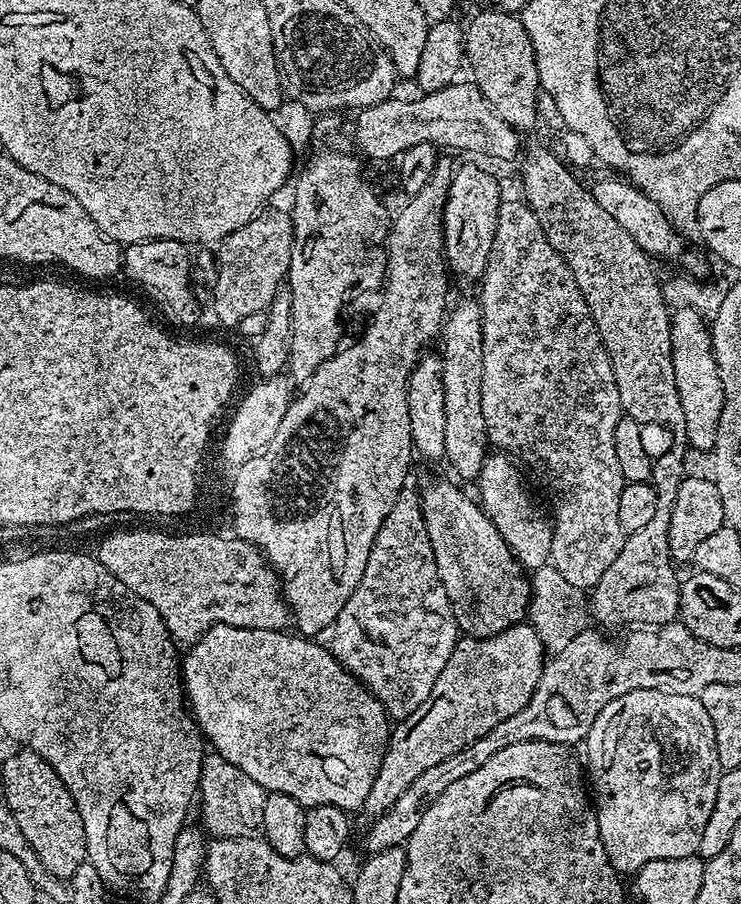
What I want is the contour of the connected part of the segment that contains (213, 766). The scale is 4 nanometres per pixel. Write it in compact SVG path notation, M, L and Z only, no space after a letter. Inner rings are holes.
M210 752L203 760L198 789L198 808L202 810L201 825L215 839L222 837L261 837L263 833L263 803L267 792L248 774Z

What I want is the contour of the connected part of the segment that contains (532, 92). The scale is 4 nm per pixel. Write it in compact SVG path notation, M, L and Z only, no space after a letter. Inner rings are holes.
M483 10L466 24L464 51L467 63L472 64L475 86L484 97L517 130L538 124L536 103L541 95L540 75L536 65L536 51L526 26L519 15L499 10Z

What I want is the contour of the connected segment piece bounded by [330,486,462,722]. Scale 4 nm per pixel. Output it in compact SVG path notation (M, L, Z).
M405 487L390 514L386 514L386 522L382 522L374 538L362 582L358 582L354 594L350 594L346 606L342 606L330 635L330 651L336 661L372 691L393 721L405 720L430 698L430 690L434 690L438 674L446 670L446 662L450 662L450 654L454 654L454 646L462 633L456 624L450 598L446 598L446 586L442 586L442 578L438 578L434 546L430 546L430 534L426 534L420 494L415 487Z

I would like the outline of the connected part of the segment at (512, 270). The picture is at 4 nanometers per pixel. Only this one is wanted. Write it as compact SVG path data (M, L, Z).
M505 199L500 205L496 241L484 271L482 287L484 289L478 293L484 319L482 322L482 350L484 351L482 354L482 418L486 418L489 445L496 447L497 444L500 447L497 449L514 454L515 459L525 469L528 467L540 479L540 484L544 487L549 502L552 503L552 508L550 507L551 567L556 568L561 580L570 582L570 586L591 590L596 587L598 578L602 578L602 574L606 574L610 562L614 562L614 558L618 558L618 550L622 550L626 535L622 530L622 522L618 522L618 497L622 494L626 481L622 474L622 466L618 466L618 453L614 450L614 430L618 426L622 413L618 398L618 382L614 382L614 366L610 362L610 354L606 354L606 346L598 334L598 326L594 326L590 306L586 306L586 298L582 298L582 290L578 290L578 282L574 282L574 274L570 270L570 266L562 258L562 254L558 254L558 250L554 250L554 246L550 246L538 218L523 199Z

